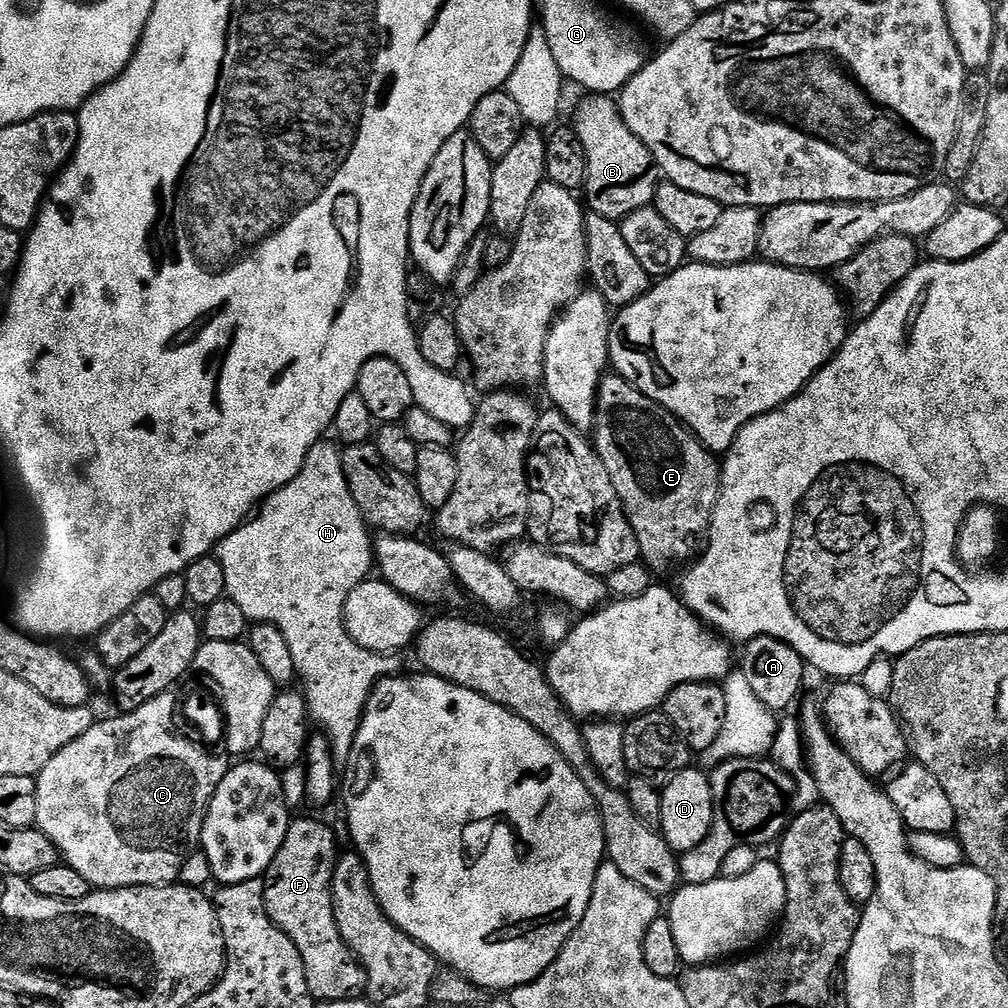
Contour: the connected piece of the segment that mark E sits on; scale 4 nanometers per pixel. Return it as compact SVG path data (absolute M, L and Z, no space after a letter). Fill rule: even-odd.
M615 374L605 375L598 386L596 419L592 422L590 436L606 466L606 474L610 474L610 482L614 482L614 490L618 490L626 518L638 538L643 563L660 572L679 560L691 561L698 552L696 536L703 537L712 522L712 511L720 493L721 461L678 417L665 412L662 405L646 398L646 394Z

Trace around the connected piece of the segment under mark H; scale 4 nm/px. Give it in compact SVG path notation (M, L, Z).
M319 440L310 454L306 454L306 462L296 477L268 497L255 515L222 541L224 556L220 565L226 578L224 591L227 599L235 602L250 622L256 623L257 620L263 626L282 630L294 658L299 687L304 701L308 703L309 717L320 723L319 731L329 742L332 759L337 765L344 766L350 758L370 694L379 680L401 671L401 657L371 652L358 646L344 625L344 603L350 590L369 579L371 572L368 571L373 571L374 542L370 536L368 538L370 529L354 502L354 494L350 494L350 486L342 470L341 449L336 449L330 440Z

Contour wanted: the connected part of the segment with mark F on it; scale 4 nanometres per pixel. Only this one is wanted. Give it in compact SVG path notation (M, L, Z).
M293 819L278 854L274 854L274 862L270 862L262 877L266 910L272 921L290 938L290 942L298 946L298 954L302 954L302 966L306 970L306 986L310 986L312 999L317 1002L359 1000L368 987L368 975L346 946L334 918L332 879L337 855L336 836L322 821Z

